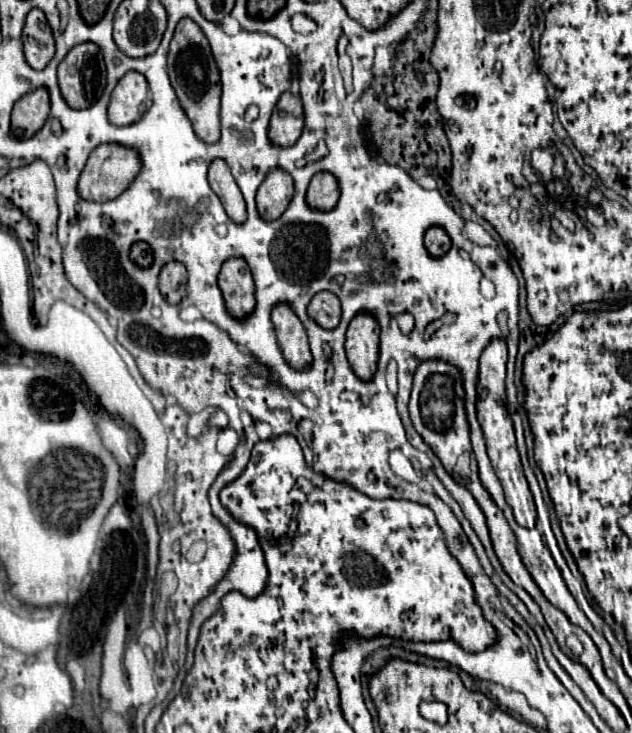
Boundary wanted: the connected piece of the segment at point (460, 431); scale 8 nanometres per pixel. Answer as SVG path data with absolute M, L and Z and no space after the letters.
M429 359L423 361L413 375L413 391L409 401L409 413L419 435L429 443L433 453L441 459L445 469L451 473L457 457L465 451L471 453L469 441L469 423L465 415L465 391L461 371L445 361Z

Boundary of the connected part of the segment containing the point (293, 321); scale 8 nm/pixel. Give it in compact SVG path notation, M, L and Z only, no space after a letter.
M279 303L271 311L271 319L277 331L279 347L293 369L303 369L311 363L311 351L303 323L297 319L289 303Z

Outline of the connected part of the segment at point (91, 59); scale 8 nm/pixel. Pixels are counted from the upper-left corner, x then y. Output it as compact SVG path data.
M95 43L73 47L59 63L59 87L73 109L91 107L105 89L105 63Z

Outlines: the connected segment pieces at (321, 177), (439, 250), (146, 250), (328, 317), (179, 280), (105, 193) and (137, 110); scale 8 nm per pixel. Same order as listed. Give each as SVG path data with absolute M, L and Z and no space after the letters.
M321 171L317 175L313 175L311 185L307 189L307 203L313 209L321 209L321 211L329 211L337 205L339 201L339 181L333 173Z
M429 227L425 233L425 247L433 257L441 257L451 249L451 239L443 227Z
M137 241L131 245L131 261L139 267L149 267L153 263L153 251L147 243Z
M319 291L317 295L313 295L307 313L323 329L335 329L341 321L341 303L335 293Z
M169 261L159 273L159 291L167 303L179 303L185 293L187 271L179 261Z
M117 143L95 147L79 177L79 195L99 203L119 197L133 183L133 153L137 159L135 149Z
M129 71L111 93L109 121L115 125L135 123L151 107L149 85L139 71Z

